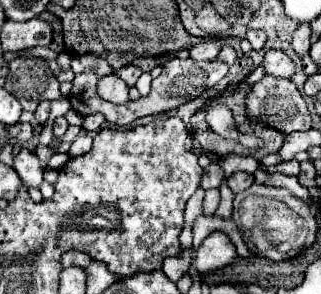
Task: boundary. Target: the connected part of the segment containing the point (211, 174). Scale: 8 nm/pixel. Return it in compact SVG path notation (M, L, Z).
M213 159L213 161L211 161L211 165L209 165L209 167L205 169L205 173L203 173L201 187L203 187L203 189L213 189L213 187L219 187L219 185L223 183L223 179L225 179L223 169L221 169L219 161L217 161L217 159Z

